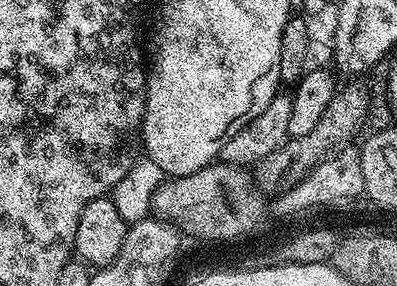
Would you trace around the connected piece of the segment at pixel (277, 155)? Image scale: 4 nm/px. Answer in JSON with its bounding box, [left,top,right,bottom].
[257,84,369,190]

